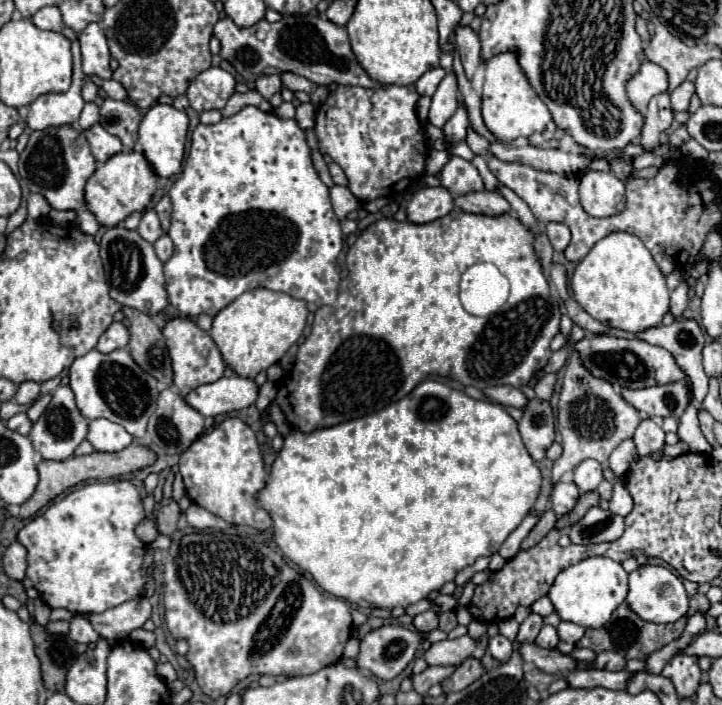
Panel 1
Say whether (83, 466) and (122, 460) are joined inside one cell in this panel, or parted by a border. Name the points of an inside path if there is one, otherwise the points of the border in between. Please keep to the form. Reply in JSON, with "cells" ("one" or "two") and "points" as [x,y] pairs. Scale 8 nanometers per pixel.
{"cells":"one","points":[[94,472]]}

